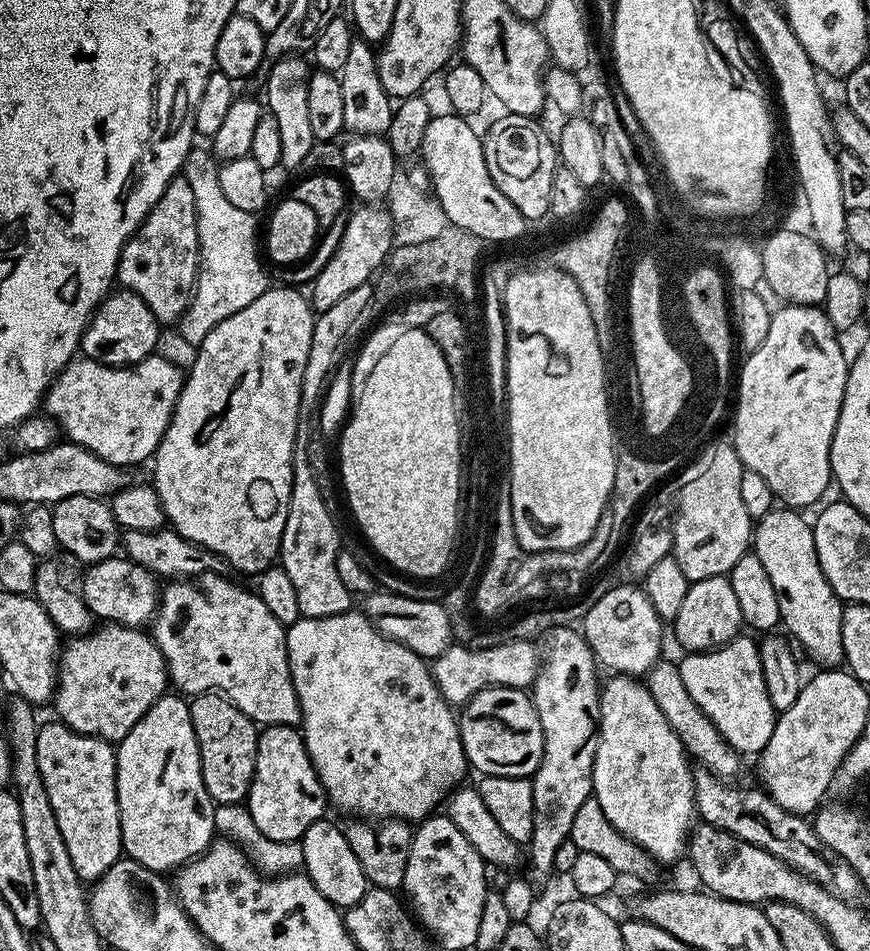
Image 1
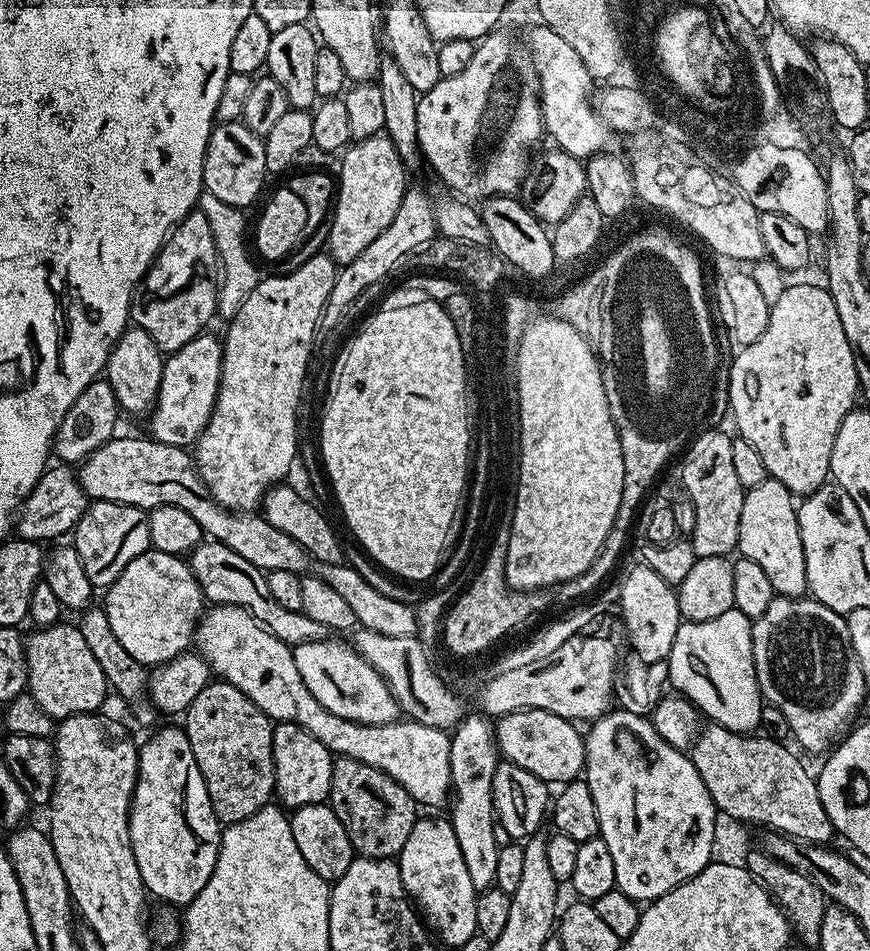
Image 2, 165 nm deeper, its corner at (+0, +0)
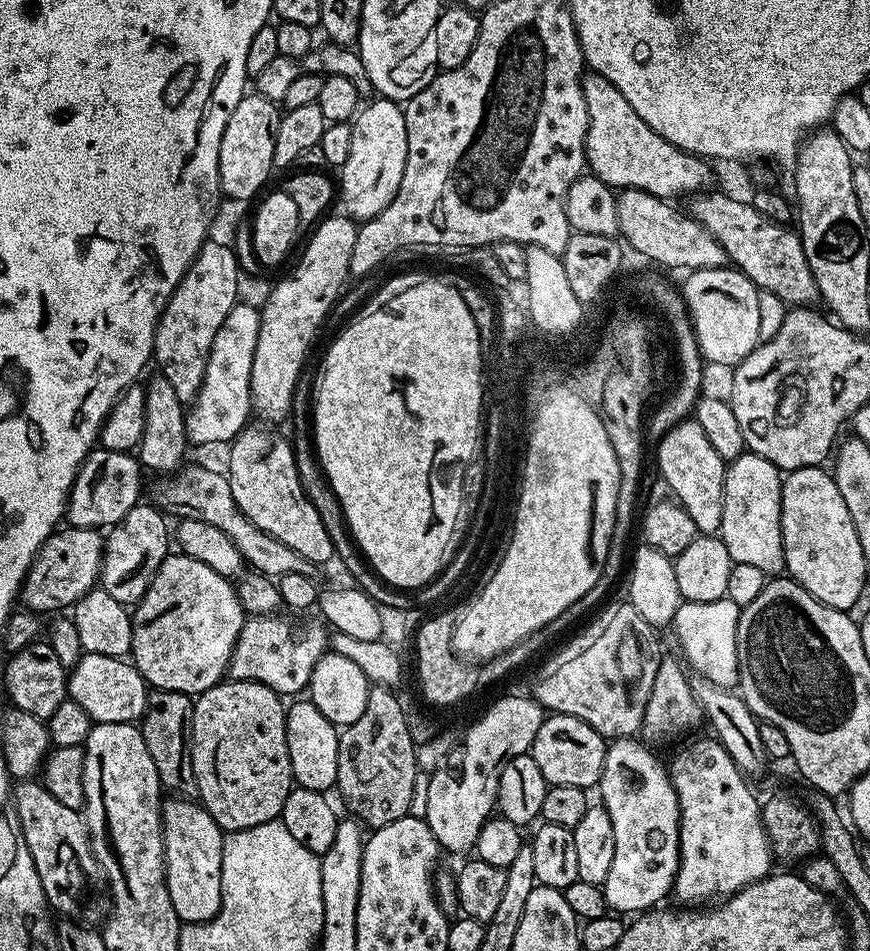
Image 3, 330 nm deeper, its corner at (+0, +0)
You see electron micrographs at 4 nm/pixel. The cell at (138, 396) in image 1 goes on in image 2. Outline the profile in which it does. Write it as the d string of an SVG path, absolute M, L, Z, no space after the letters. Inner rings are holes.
M208 335L195 336L193 340L186 342L186 346L182 346L182 350L171 353L165 359L162 386L158 386L156 405L150 413L151 439L166 442L170 446L188 448L195 445L204 433L216 405L224 353L221 337Z

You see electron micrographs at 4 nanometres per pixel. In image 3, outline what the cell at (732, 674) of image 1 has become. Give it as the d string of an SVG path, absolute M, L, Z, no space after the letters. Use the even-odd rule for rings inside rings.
M727 598L714 602L684 600L677 607L676 616L671 623L671 627L676 628L676 640L684 651L683 659L687 667L695 675L705 676L707 680L714 682L720 688L729 690L735 689L740 682L738 650L736 649L736 627L740 610L734 601Z

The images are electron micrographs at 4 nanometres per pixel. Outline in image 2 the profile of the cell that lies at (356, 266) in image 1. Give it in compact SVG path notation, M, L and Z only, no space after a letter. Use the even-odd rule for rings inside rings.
M377 134L355 141L343 153L342 159L336 213L326 245L327 255L340 266L358 258L358 254L362 254L362 250L366 250L366 246L370 246L370 242L374 242L374 238L378 238L378 234L382 234L382 230L394 222L394 214L398 214L398 206L406 191L406 169L388 135Z

